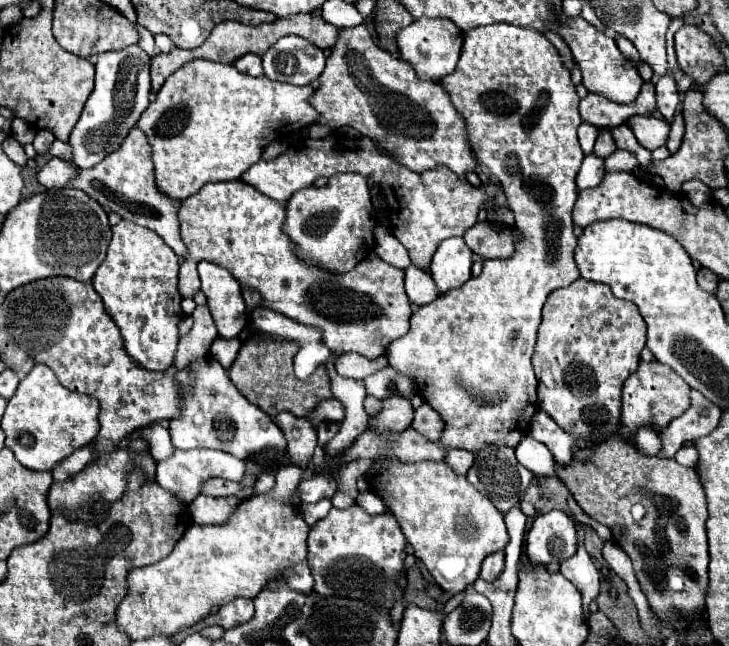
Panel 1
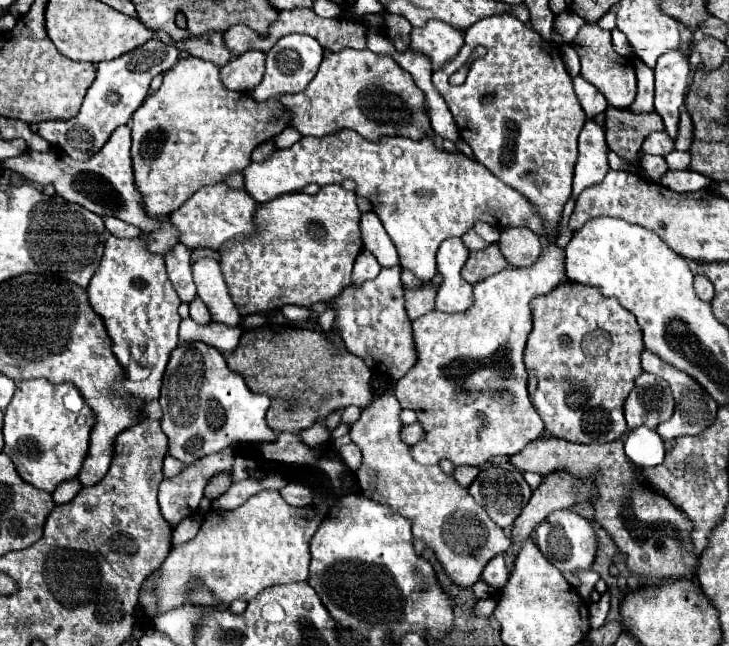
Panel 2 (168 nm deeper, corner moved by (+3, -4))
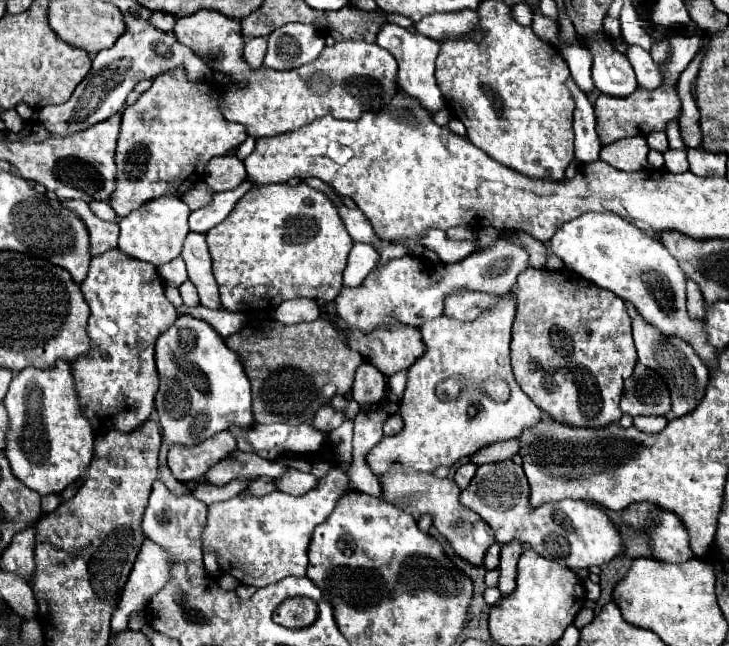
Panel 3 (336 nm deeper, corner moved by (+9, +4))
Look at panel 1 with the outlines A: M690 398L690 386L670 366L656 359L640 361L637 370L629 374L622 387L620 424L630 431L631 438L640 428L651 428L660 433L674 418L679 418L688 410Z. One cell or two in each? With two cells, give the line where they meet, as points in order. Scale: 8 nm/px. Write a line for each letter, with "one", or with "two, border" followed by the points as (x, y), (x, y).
A: one

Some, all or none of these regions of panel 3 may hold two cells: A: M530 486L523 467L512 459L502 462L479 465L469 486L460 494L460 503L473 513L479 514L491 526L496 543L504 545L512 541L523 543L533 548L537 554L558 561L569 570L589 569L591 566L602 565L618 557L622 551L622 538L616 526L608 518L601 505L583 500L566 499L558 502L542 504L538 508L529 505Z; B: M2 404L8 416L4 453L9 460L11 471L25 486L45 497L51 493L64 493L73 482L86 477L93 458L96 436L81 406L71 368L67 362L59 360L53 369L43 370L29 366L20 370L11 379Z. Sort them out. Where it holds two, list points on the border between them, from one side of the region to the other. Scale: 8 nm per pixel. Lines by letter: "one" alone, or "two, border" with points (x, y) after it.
A: one
B: one

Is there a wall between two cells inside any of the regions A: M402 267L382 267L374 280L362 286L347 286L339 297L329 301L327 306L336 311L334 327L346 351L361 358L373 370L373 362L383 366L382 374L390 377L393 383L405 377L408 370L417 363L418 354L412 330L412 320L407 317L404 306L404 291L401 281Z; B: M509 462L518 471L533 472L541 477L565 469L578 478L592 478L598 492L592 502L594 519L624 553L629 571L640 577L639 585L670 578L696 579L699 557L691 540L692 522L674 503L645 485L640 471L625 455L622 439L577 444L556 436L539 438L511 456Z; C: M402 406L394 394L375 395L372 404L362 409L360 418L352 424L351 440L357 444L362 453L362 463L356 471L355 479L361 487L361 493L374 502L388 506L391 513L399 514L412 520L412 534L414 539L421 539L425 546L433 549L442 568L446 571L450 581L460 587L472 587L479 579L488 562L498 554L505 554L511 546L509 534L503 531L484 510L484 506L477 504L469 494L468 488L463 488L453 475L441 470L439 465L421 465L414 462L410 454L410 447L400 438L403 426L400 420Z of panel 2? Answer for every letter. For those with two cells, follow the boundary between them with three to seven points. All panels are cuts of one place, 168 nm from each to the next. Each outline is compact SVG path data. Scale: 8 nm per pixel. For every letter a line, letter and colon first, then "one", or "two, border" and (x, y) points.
A: one
B: one
C: one

